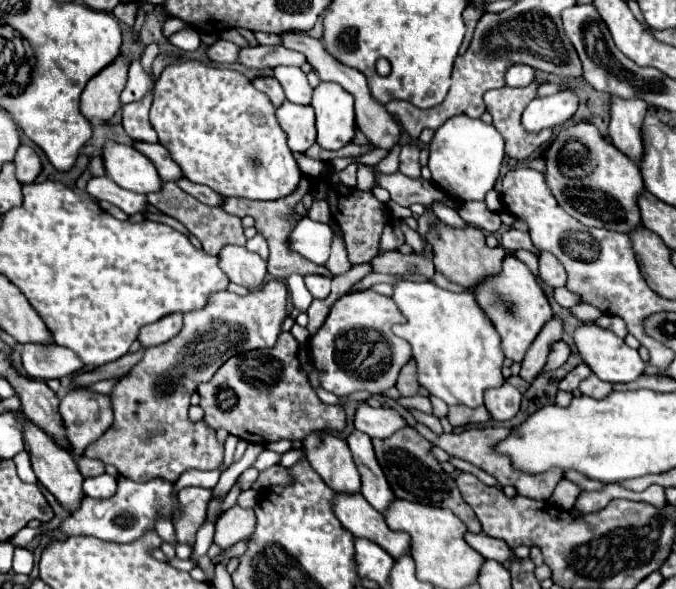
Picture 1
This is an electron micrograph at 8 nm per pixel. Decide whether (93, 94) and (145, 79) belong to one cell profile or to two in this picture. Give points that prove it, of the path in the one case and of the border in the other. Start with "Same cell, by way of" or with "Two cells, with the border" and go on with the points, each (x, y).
Two cells, with the border (122, 105), (120, 101), (120, 95), (121, 92), (125, 89), (128, 80), (129, 67)

